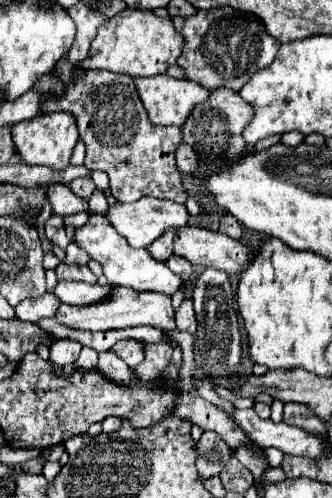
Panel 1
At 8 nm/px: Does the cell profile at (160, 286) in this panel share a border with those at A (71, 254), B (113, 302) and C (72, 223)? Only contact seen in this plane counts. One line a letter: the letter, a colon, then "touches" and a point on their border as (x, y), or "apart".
A: touches (82, 248)
B: touches (142, 291)
C: touches (82, 226)

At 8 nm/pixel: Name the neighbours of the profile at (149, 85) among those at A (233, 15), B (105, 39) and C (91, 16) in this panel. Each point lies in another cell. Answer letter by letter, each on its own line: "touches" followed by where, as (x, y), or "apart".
A: touches (198, 83)
B: touches (150, 75)
C: touches (147, 112)

